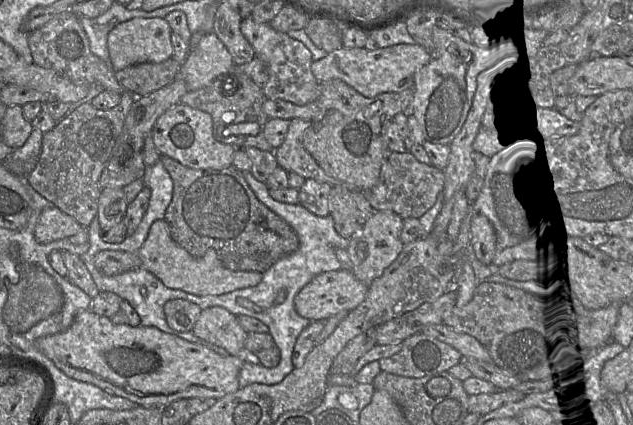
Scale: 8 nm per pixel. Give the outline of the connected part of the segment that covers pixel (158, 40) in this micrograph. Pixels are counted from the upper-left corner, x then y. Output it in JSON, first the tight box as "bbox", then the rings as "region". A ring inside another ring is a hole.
{"bbox":[107,18,173,71],"region":[[[133,18],[113,28],[107,39],[110,62],[115,71],[140,63],[161,63],[173,56],[172,29],[164,18]]]}

